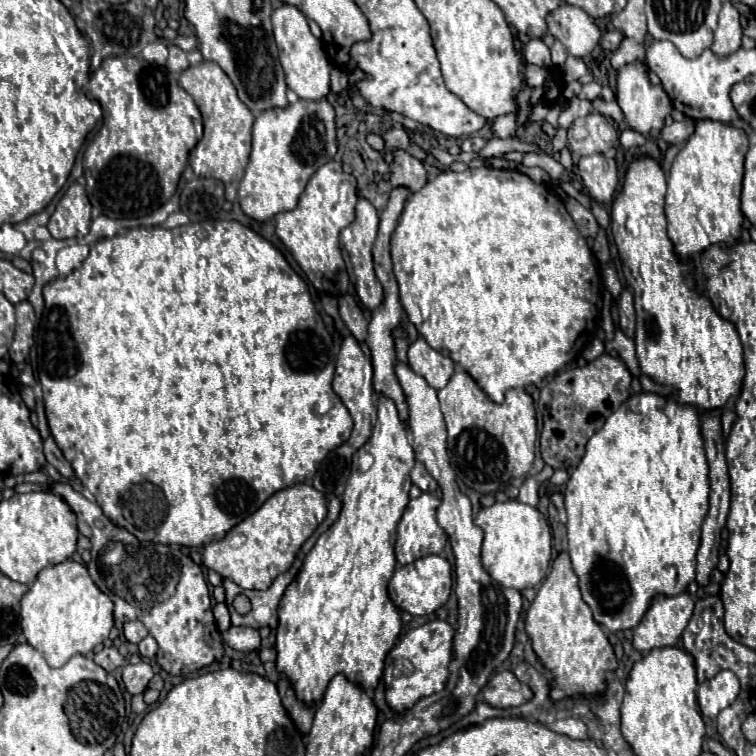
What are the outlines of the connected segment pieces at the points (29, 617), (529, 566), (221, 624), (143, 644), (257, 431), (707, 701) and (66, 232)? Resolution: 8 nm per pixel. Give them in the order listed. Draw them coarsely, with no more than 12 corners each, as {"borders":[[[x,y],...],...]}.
{"borders":[[[70,559],[22,597],[22,633],[50,667],[108,639],[114,603]],[[518,501],[478,511],[482,565],[500,585],[536,587],[552,533]],[[224,603],[214,607],[214,619],[220,631],[230,629],[230,615]],[[154,637],[138,643],[142,659],[154,659],[158,643]],[[238,221],[44,287],[50,437],[140,541],[346,443],[307,283]],[[732,671],[698,685],[702,715],[714,719],[738,695]],[[72,183],[48,221],[54,239],[80,239],[90,229],[86,189]]]}

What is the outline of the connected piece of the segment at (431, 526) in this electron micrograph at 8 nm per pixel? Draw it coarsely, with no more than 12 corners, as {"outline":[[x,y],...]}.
{"outline":[[440,497],[410,499],[396,537],[396,561],[440,553],[448,541],[436,523]]}

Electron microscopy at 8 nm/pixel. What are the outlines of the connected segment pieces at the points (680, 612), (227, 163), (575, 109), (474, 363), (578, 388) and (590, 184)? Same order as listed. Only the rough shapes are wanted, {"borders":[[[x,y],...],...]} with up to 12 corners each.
{"borders":[[[656,597],[634,629],[632,647],[678,643],[694,601]],[[216,63],[182,71],[204,137],[190,151],[196,177],[240,181],[252,111]],[[572,97],[560,113],[560,127],[592,113],[592,103]],[[442,171],[400,303],[494,403],[570,361],[598,269],[528,175]],[[610,353],[544,389],[542,459],[572,471],[632,395]],[[606,155],[578,163],[588,195],[610,203],[618,187],[616,161]]]}

